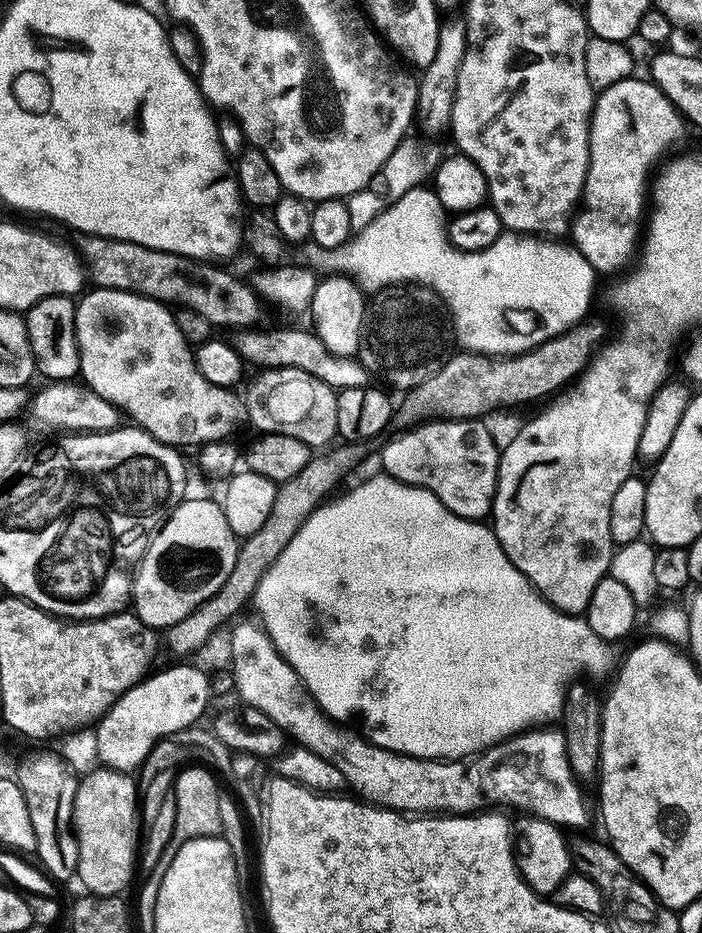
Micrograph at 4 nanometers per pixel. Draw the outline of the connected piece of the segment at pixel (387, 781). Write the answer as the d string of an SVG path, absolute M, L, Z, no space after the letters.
M255 619L243 620L231 625L232 637L228 640L228 648L232 651L230 667L234 674L236 692L244 699L241 701L247 707L262 710L266 718L270 718L279 728L283 728L285 737L292 739L293 736L299 747L308 748L314 754L325 758L335 758L334 763L339 768L341 777L353 788L351 791L359 794L367 803L405 814L475 814L489 806L513 804L516 808L525 808L533 817L559 824L564 830L587 826L588 804L584 801L584 792L580 789L579 782L576 781L579 780L578 773L572 769L570 758L566 754L564 733L559 727L536 726L531 730L517 732L516 735L503 740L501 744L485 748L483 752L471 758L458 760L419 760L416 756L402 756L398 752L378 748L367 739L348 740L347 734L339 732L336 729L339 727L325 717L320 705L312 699L307 688L298 687L296 672L274 646L263 623Z

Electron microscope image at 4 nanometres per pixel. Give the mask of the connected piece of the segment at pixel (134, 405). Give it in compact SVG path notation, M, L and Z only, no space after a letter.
M93 287L76 300L74 326L80 355L79 379L117 410L125 408L139 427L163 444L176 446L179 440L185 440L188 444L203 446L212 440L225 439L227 432L248 420L248 405L241 397L239 400L227 387L202 378L196 369L193 351L182 330L178 330L175 315L161 301L138 292Z

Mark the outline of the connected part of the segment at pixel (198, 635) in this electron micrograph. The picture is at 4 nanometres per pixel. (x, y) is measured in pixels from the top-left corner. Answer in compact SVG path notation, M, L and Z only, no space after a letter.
M333 447L331 450L324 450L313 455L302 466L302 470L298 474L277 487L274 507L270 510L270 515L266 518L262 530L247 537L239 545L234 570L230 570L230 578L226 578L226 582L222 582L222 586L209 600L199 604L190 614L186 614L186 618L182 618L182 622L174 622L174 626L166 629L163 633L164 644L176 655L176 658L192 658L199 648L204 648L211 642L212 635L223 624L231 625L241 615L239 612L247 604L249 607L250 601L255 597L256 587L260 585L260 579L266 574L266 570L270 570L270 566L274 566L278 554L282 554L282 550L286 550L290 538L294 538L294 534L298 534L300 527L307 522L308 515L316 511L337 491L337 489L335 490L336 483L355 466L356 452L352 449L355 447L340 447L344 448Z

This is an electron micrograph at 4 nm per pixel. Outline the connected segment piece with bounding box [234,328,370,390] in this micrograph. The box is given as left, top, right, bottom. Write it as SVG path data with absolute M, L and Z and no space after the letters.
M284 328L281 332L260 332L261 330L244 330L234 340L234 347L245 361L265 360L268 364L276 364L280 368L297 368L306 370L318 382L326 382L326 386L334 389L367 388L370 384L370 373L356 356L339 356L330 350L316 336L315 331Z

